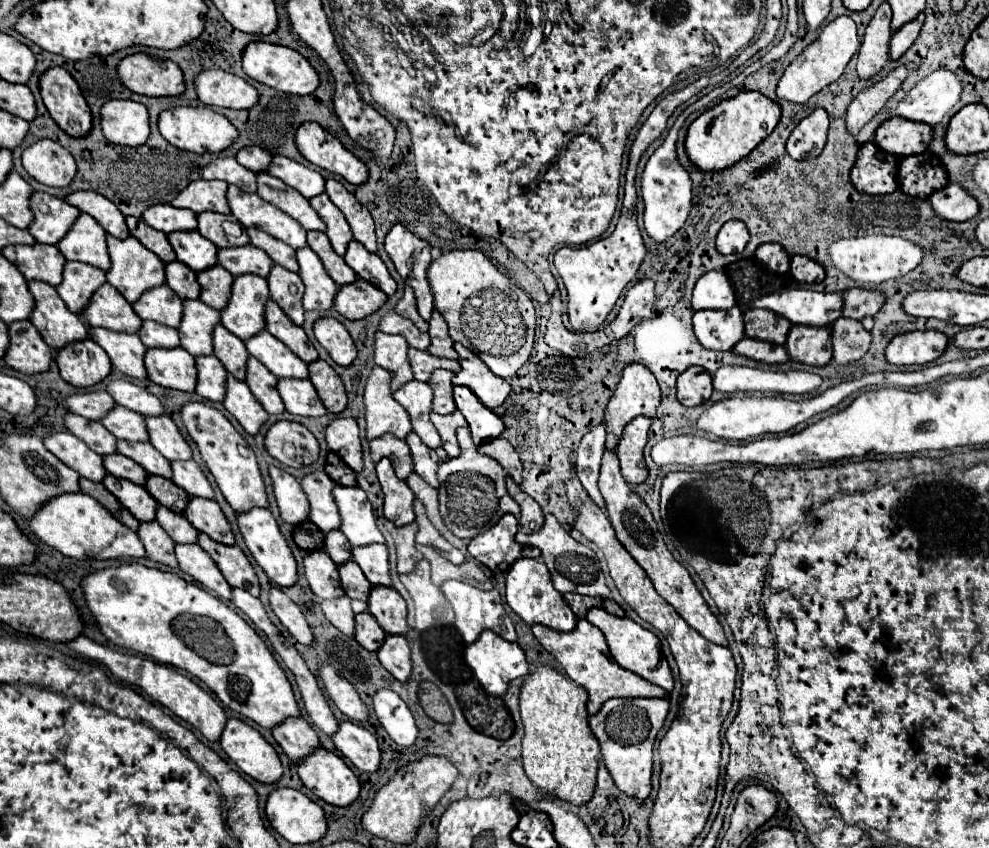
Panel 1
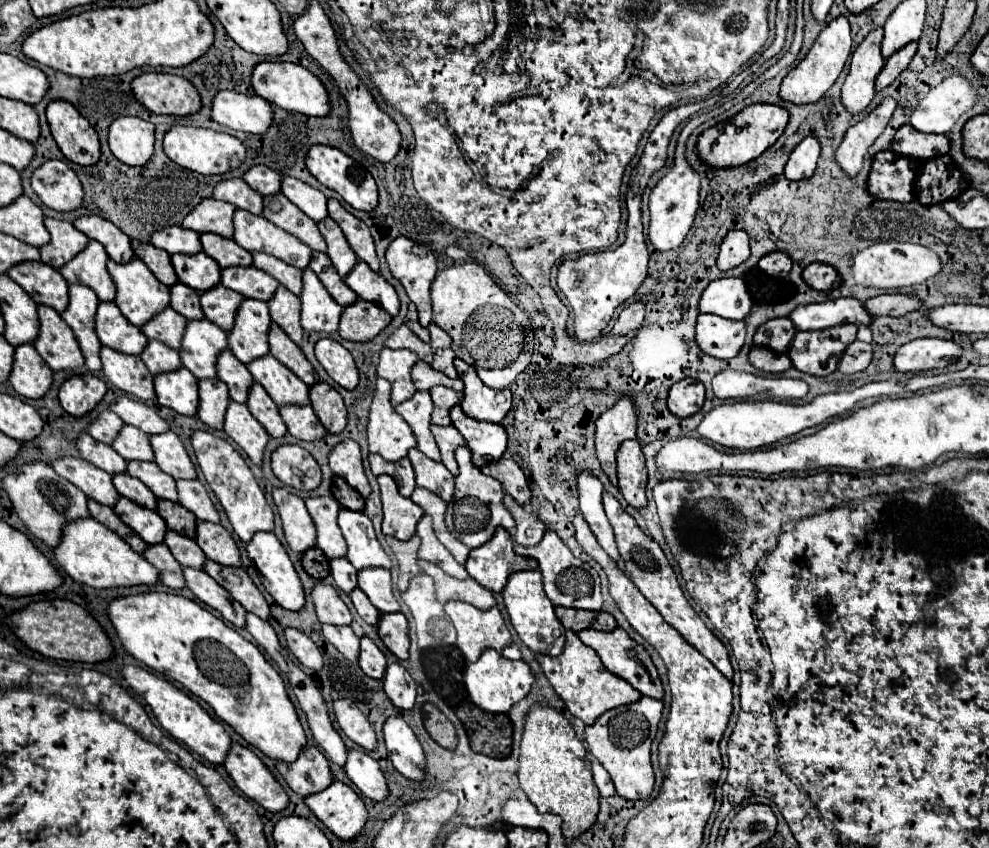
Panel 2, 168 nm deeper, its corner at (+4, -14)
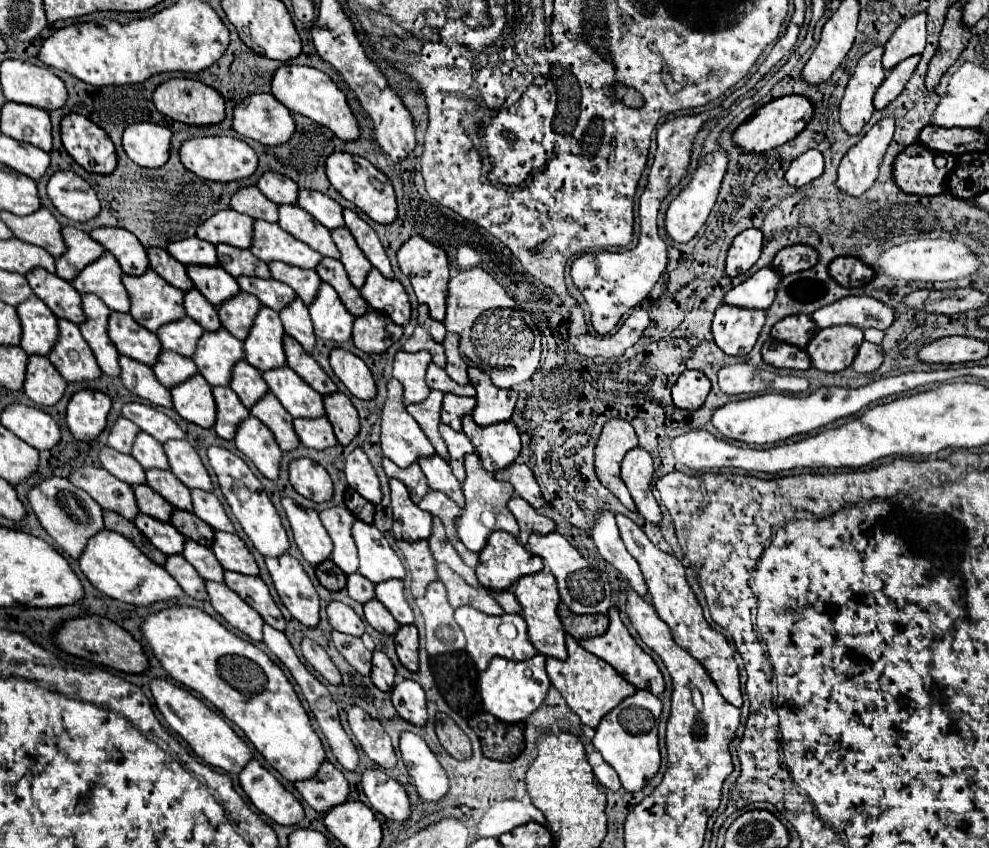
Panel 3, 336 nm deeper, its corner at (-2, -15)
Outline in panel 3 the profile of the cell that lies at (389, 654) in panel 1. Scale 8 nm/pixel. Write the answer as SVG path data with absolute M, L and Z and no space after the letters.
M403 679L401 683L393 685L391 689L393 707L397 713L407 719L409 723L423 727L427 721L427 707L425 707L425 693L421 685L413 679Z

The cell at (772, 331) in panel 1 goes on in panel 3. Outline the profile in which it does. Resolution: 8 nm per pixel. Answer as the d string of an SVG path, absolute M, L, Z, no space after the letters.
M791 315L781 319L779 323L775 323L775 327L771 329L771 337L783 343L791 343L795 347L805 349L809 339L815 335L815 327L811 317L807 315Z

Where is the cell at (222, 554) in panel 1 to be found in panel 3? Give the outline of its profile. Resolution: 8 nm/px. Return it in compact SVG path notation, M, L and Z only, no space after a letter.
M225 571L225 585L229 589L233 589L247 605L251 605L265 623L269 623L275 629L285 629L285 619L279 611L279 607L275 605L269 587L263 583L261 577L247 577L241 573L233 573L233 571Z

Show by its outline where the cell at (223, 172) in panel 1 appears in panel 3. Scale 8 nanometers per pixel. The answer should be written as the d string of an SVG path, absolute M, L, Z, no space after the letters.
M241 187L233 197L231 197L231 209L245 213L253 219L263 219L263 221L277 221L277 205L269 201L257 187Z

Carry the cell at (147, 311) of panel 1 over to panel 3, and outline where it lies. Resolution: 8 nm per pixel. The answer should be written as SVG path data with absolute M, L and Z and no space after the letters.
M189 317L179 319L179 321L171 321L157 331L157 337L161 339L163 349L175 351L175 353L185 355L185 357L193 355L193 351L197 347L197 339L201 335L203 335L203 327L197 325Z

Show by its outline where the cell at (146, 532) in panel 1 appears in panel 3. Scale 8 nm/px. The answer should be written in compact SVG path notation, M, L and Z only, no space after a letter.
M169 555L163 567L181 585L181 589L189 597L193 597L193 599L207 599L205 581L199 577L199 573L193 569L193 565L189 565L183 559L183 555Z

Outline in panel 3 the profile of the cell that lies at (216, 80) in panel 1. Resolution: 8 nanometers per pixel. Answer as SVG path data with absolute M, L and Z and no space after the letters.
M271 93L249 95L233 109L233 129L263 145L285 143L293 135L293 117Z

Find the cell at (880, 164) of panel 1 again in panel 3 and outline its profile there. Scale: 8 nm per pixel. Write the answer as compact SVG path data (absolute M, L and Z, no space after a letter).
M919 143L905 147L893 163L893 179L909 195L939 195L945 191L945 177L955 169L953 155L925 151Z

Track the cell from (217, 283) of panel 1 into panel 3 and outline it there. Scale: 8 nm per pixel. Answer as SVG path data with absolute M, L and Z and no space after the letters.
M239 291L229 301L221 303L217 307L217 315L221 319L221 325L231 335L235 335L237 339L243 341L247 337L249 329L251 329L251 323L255 319L259 307L261 307L261 303L253 295L247 295L243 291Z

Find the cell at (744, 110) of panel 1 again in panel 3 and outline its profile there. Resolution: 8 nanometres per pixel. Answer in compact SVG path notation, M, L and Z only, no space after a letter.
M787 95L787 97L773 99L773 101L765 103L763 107L759 107L745 123L741 123L735 129L733 143L737 147L741 147L745 153L763 153L763 151L775 149L775 147L791 141L809 123L811 115L813 115L813 105L809 103L809 99L805 99L801 95Z

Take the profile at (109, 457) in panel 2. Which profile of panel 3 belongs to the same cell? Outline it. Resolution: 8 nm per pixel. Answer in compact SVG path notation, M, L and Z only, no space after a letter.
M103 447L99 453L99 461L109 473L129 485L145 483L145 469L131 455L113 451L111 447Z

